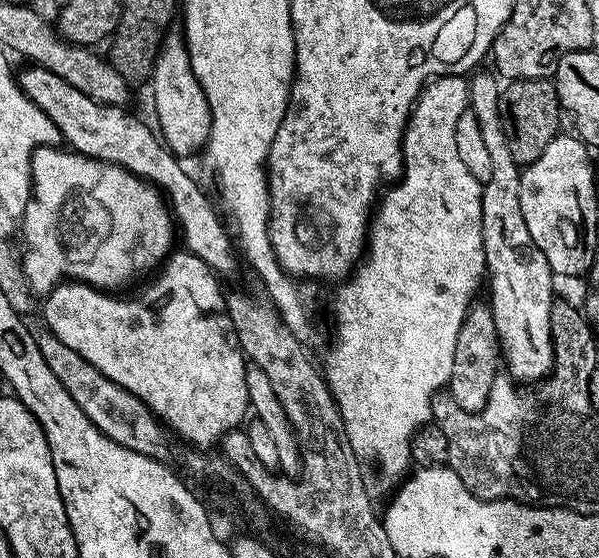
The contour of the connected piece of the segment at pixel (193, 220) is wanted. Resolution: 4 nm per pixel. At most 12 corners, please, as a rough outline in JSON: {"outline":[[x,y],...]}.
{"outline":[[28,65],[18,82],[76,154],[166,193],[217,276],[237,252],[183,162],[138,116]]}

